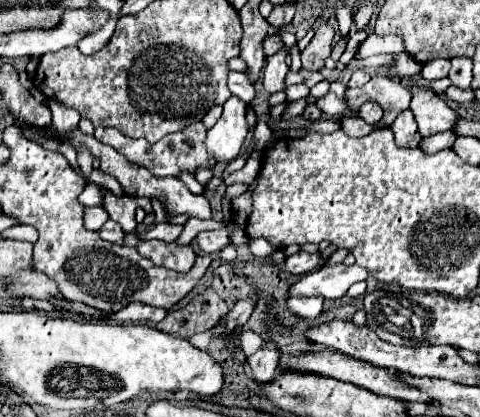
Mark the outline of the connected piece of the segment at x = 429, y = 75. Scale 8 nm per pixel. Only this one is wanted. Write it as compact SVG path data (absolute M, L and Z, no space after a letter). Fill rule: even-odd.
M434 59L432 63L426 63L424 69L422 69L422 79L426 81L434 81L434 79L442 79L448 75L448 69L450 69L450 61L446 59Z

